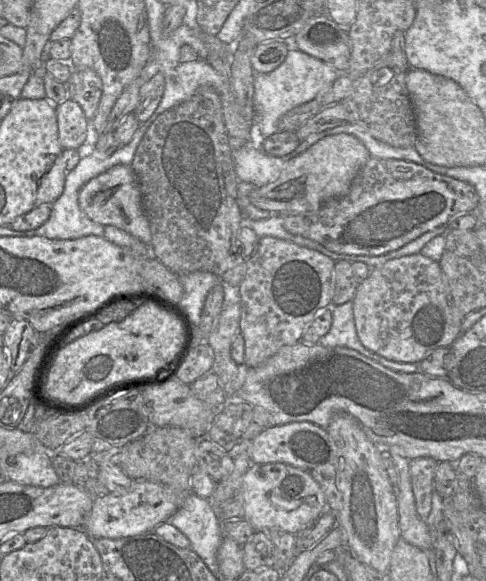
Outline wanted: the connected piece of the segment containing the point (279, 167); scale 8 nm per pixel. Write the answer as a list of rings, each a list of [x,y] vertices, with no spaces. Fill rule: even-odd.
[[[325,131],[310,135],[300,141],[293,152],[281,157],[264,153],[257,144],[233,145],[232,156],[238,180],[249,182],[255,188],[274,182],[292,158],[324,138],[324,133]]]

